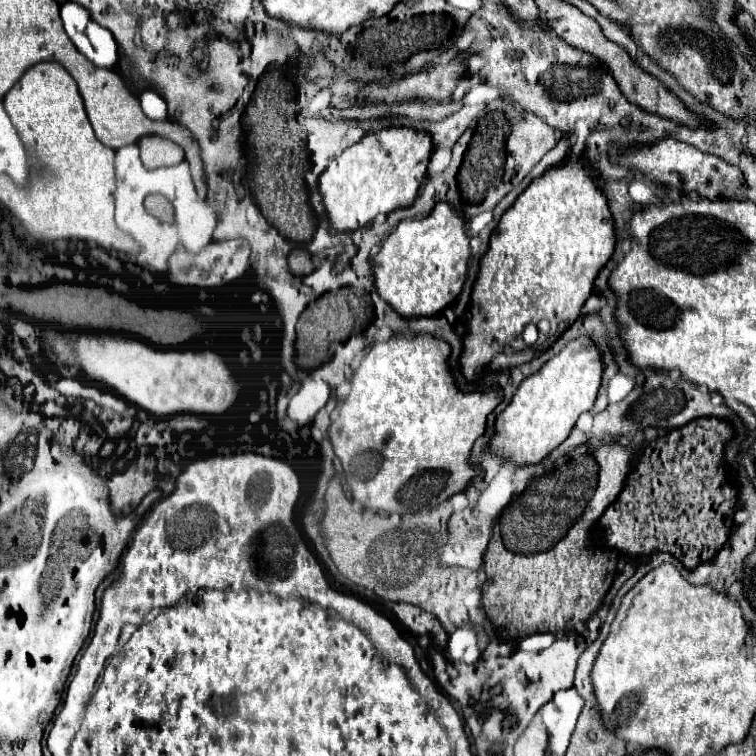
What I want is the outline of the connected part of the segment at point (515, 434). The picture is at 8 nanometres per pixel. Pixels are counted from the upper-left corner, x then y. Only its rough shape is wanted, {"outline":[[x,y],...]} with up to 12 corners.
{"outline":[[569,342],[521,382],[487,452],[543,462],[593,408],[601,356]]}

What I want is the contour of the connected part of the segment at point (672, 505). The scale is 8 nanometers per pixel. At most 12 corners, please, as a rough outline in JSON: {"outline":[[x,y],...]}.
{"outline":[[723,420],[649,442],[599,518],[607,546],[689,570],[729,538]]}

